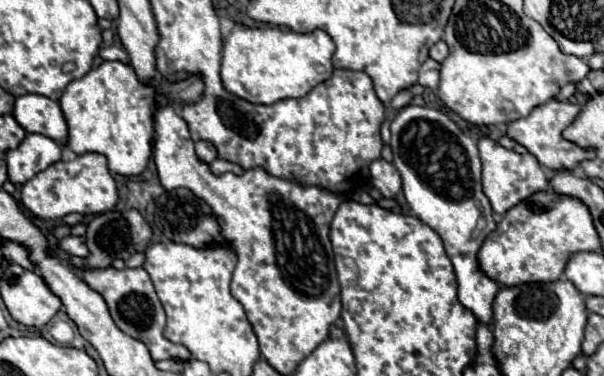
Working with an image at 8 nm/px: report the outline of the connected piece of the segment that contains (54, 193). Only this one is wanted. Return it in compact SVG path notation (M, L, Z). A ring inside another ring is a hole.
M84 153L72 161L58 161L46 171L40 171L36 177L26 181L22 185L20 199L34 217L54 221L62 219L68 213L96 215L110 211L118 201L118 191L116 181L106 167L106 157L100 153Z

